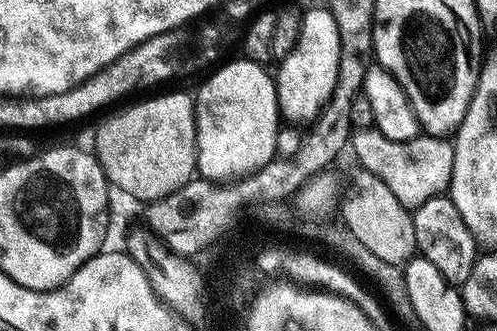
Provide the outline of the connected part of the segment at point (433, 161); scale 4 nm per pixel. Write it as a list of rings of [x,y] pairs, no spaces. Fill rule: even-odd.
[[[378,130],[356,131],[350,140],[350,151],[369,175],[375,175],[409,209],[421,207],[426,201],[445,194],[452,185],[454,146],[447,138],[421,133],[410,141],[390,141]]]

